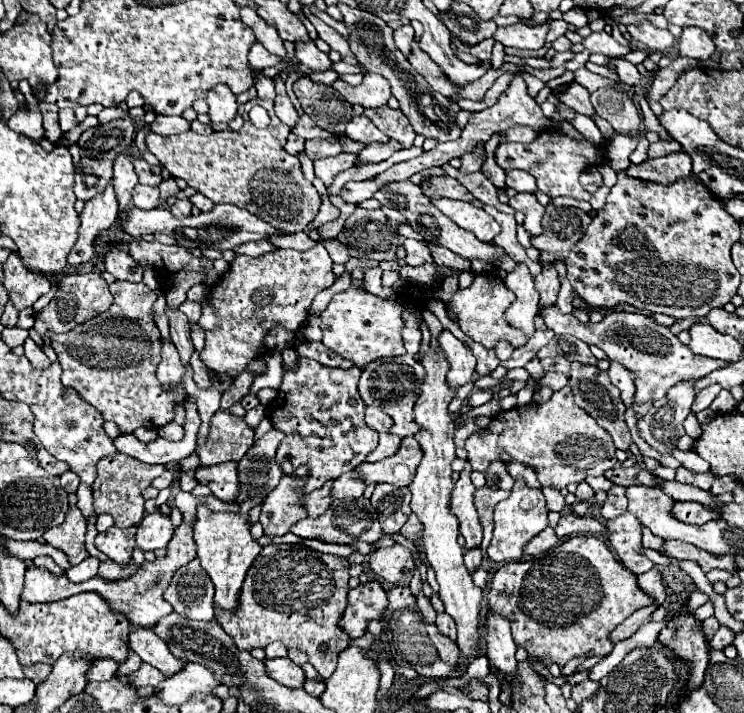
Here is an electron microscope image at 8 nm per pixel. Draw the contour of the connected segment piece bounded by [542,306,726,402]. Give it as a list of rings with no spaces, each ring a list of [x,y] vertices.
[[[550,306],[542,312],[542,316],[546,326],[556,334],[572,334],[584,342],[596,342],[610,360],[616,360],[624,368],[634,372],[634,384],[636,384],[634,402],[660,400],[666,396],[670,386],[686,380],[698,380],[726,364],[724,360],[714,360],[708,356],[694,354],[686,344],[682,344],[670,332],[670,326],[658,324],[654,318],[648,318],[642,314],[612,312],[612,314],[606,314],[604,320],[598,324],[592,324],[592,322],[582,324],[572,314],[560,314],[556,306]]]

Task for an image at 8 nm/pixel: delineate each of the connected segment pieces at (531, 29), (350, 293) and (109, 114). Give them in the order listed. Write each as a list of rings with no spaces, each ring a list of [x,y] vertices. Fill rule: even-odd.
[[[518,22],[506,28],[498,28],[494,34],[494,40],[502,42],[508,48],[528,48],[528,50],[538,50],[546,44],[546,34],[548,34],[548,22],[540,26],[532,26],[526,22]]]
[[[410,284],[410,292],[420,292],[420,298],[408,296],[406,292],[402,292],[400,296],[394,298],[380,298],[374,296],[366,290],[354,288],[350,286],[348,290],[336,294],[332,298],[332,302],[328,304],[328,308],[322,312],[322,344],[328,346],[330,350],[334,350],[336,354],[340,354],[342,358],[354,362],[358,368],[364,368],[368,362],[382,358],[382,356],[402,356],[406,354],[404,348],[404,338],[402,338],[402,330],[404,330],[404,312],[412,310],[414,314],[422,314],[426,308],[426,296],[434,294],[438,290],[438,286],[420,286],[420,284]]]
[[[126,102],[122,104],[116,104],[116,106],[110,106],[110,108],[104,108],[100,114],[98,114],[98,121],[100,124],[110,122],[112,120],[118,120],[118,118],[124,118],[128,114],[129,108],[126,106]]]

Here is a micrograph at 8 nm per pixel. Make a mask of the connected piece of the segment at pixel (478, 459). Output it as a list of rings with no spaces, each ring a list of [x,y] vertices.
[[[568,386],[554,392],[544,404],[530,402],[492,416],[486,428],[474,432],[466,440],[466,450],[472,470],[476,472],[486,472],[494,460],[500,460],[506,466],[502,460],[504,452],[514,462],[534,468],[542,486],[554,486],[558,490],[572,482],[580,484],[588,476],[602,476],[618,462],[616,446],[612,444],[610,434],[580,406],[576,406],[572,388]]]

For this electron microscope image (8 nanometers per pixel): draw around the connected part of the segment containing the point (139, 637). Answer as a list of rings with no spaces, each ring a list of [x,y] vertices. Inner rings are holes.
[[[136,628],[134,632],[130,632],[128,646],[144,662],[152,664],[154,668],[158,668],[166,676],[172,676],[172,674],[176,674],[176,672],[180,672],[184,668],[184,662],[180,658],[172,656],[168,644],[164,644],[164,640],[160,640],[160,636],[154,636],[152,630]]]

